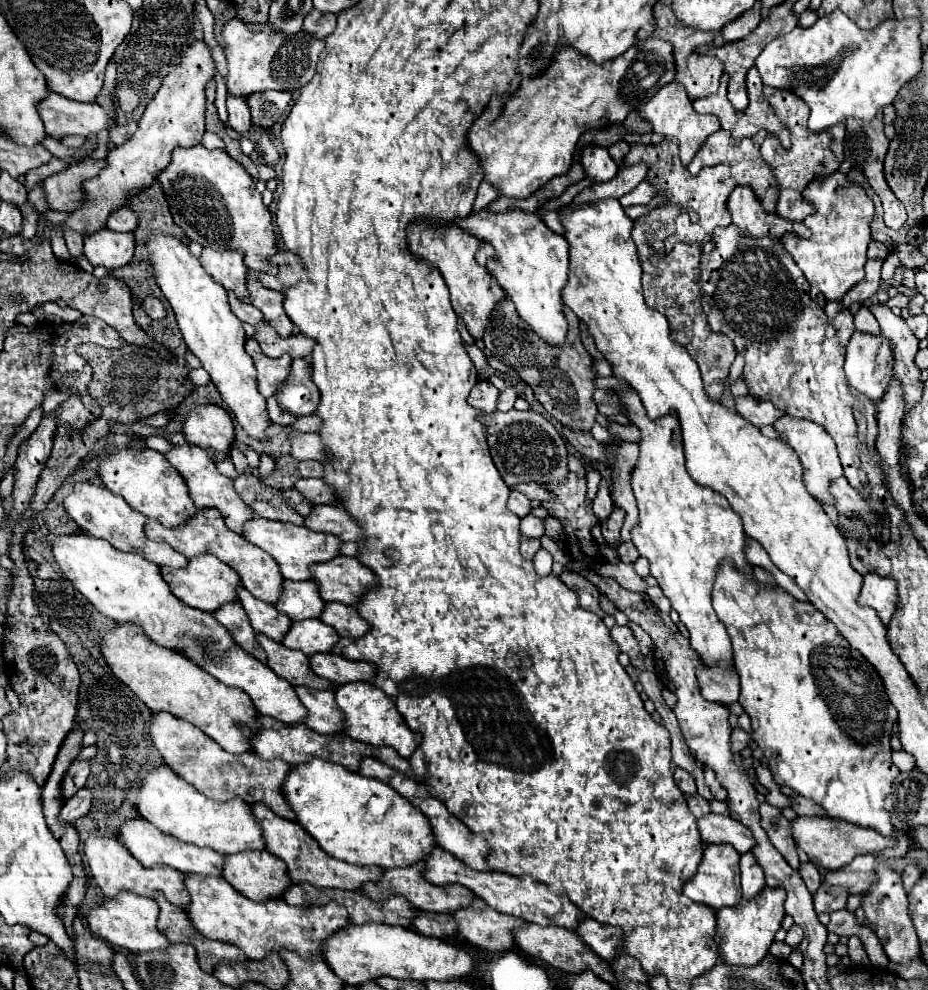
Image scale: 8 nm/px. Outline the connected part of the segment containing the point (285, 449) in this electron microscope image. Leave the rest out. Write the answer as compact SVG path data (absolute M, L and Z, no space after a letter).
M272 424L268 428L268 436L270 436L270 442L262 444L262 452L270 454L272 458L280 458L284 454L290 454L290 438L288 438L288 432L282 432L282 428L286 426L280 426L280 424Z

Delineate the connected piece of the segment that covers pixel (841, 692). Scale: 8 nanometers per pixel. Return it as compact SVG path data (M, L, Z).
M730 558L722 560L716 572L716 582L714 582L714 592L712 592L712 604L714 610L720 618L720 622L726 626L726 632L732 640L732 650L734 650L734 668L740 676L740 704L744 708L744 712L750 716L752 722L752 740L758 742L758 746L762 748L764 756L770 762L770 772L774 776L774 780L778 784L786 784L790 788L794 788L798 794L802 794L804 798L814 800L818 806L822 806L830 818L840 818L852 824L860 824L860 826L868 826L878 830L884 836L892 834L892 824L890 824L890 814L884 810L884 798L892 788L894 778L900 774L898 768L892 764L892 748L890 748L890 734L892 734L892 726L896 722L896 708L890 704L886 690L882 686L882 680L878 676L878 672L864 660L860 658L862 654L856 652L838 632L836 626L832 622L828 622L822 612L818 612L816 608L812 608L810 602L800 602L796 600L792 594L788 594L786 590L778 588L778 586L764 586L758 584L754 578L748 578L744 572L738 572L734 562Z

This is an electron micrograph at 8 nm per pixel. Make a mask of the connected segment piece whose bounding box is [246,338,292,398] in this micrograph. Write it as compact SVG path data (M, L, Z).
M256 340L246 342L246 352L252 356L254 366L258 370L258 390L262 392L264 398L270 398L276 394L278 386L286 382L286 376L290 374L292 358L290 356L280 356L280 358L268 358Z

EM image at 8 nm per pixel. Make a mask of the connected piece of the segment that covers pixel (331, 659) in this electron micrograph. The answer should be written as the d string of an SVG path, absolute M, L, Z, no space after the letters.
M314 654L310 658L312 670L334 682L334 684L348 684L348 682L370 682L376 676L376 666L368 662L354 662L338 654Z

